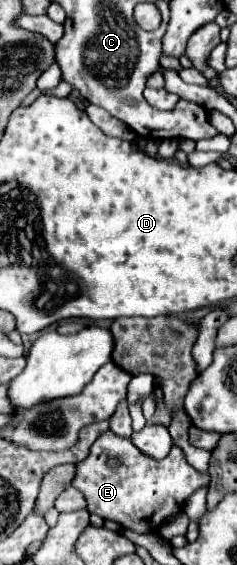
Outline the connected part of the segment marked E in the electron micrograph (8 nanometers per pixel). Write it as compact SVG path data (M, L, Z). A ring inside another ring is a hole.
M113 431L101 433L91 445L87 459L75 467L73 487L85 495L89 513L115 521L137 533L157 531L167 517L183 511L183 503L195 489L209 483L207 475L195 471L185 461L181 447L173 445L165 459L153 461L151 457L145 457L131 439L119 437Z

